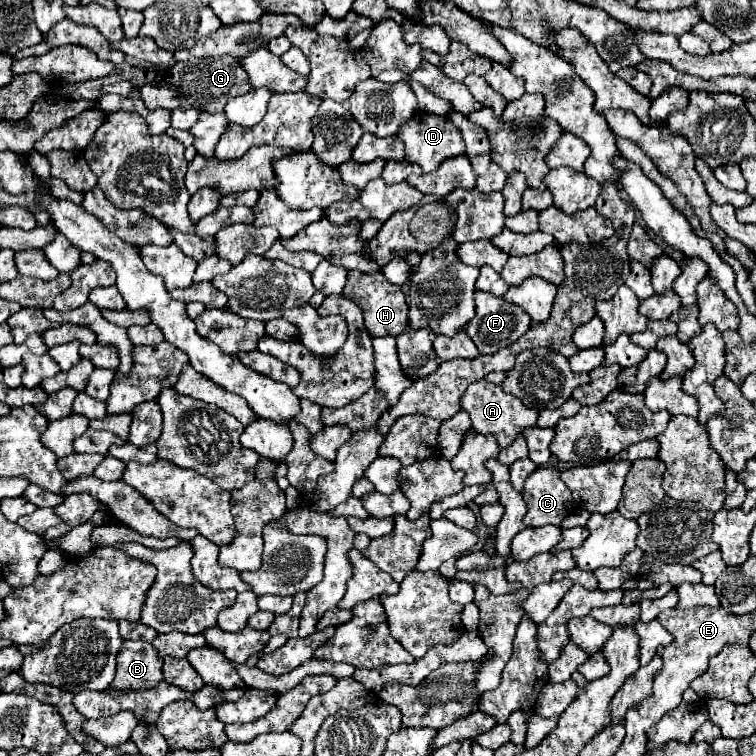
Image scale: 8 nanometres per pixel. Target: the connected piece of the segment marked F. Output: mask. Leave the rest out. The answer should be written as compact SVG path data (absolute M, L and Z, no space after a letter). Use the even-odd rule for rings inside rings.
M475 292L475 306L477 306L475 318L465 324L465 332L475 342L475 346L479 348L481 354L493 354L501 348L511 346L531 326L529 314L525 314L525 310L521 310L519 306L513 306L513 304L505 302L503 298L497 298L497 296L485 294L485 292Z

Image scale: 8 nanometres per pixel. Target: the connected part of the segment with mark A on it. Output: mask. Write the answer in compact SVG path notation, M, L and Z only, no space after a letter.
M485 378L479 382L473 382L465 396L461 398L461 406L463 410L469 412L473 428L479 430L481 434L493 434L499 442L501 448L507 448L513 444L513 440L529 426L535 426L537 422L537 410L527 408L525 404L521 404L513 394L507 394L501 390L501 386L497 384L489 384Z

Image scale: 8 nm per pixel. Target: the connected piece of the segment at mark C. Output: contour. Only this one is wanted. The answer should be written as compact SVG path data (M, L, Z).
M537 468L529 474L523 488L523 500L527 504L523 522L529 528L547 524L561 526L561 520L575 510L573 500L569 498L569 488L553 468Z

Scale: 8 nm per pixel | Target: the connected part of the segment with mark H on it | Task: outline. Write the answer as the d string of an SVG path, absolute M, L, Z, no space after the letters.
M351 270L347 274L347 284L343 288L343 296L355 302L363 310L365 318L365 328L367 332L377 338L377 336L399 336L407 328L407 302L401 292L401 288L385 282L385 276L381 272L373 274L363 274L359 270Z

